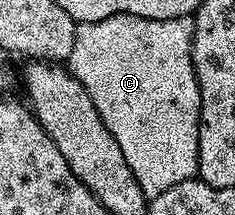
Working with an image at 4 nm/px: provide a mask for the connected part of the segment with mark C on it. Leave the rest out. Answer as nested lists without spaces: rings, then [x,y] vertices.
[[[112,16],[106,20],[100,20],[94,24],[77,24],[75,34],[75,46],[71,46],[71,54],[67,61],[67,67],[72,72],[77,83],[83,86],[87,94],[91,94],[93,108],[99,110],[101,123],[107,126],[107,130],[115,138],[117,148],[123,150],[125,164],[131,168],[131,174],[135,174],[135,182],[139,182],[141,195],[150,198],[163,194],[163,190],[171,190],[171,186],[179,186],[179,182],[187,182],[197,176],[197,143],[199,142],[199,114],[201,113],[201,99],[199,98],[199,86],[193,69],[191,58],[191,46],[193,45],[193,17],[180,16],[179,18],[163,18],[152,20],[151,18],[139,18],[138,16]]]

